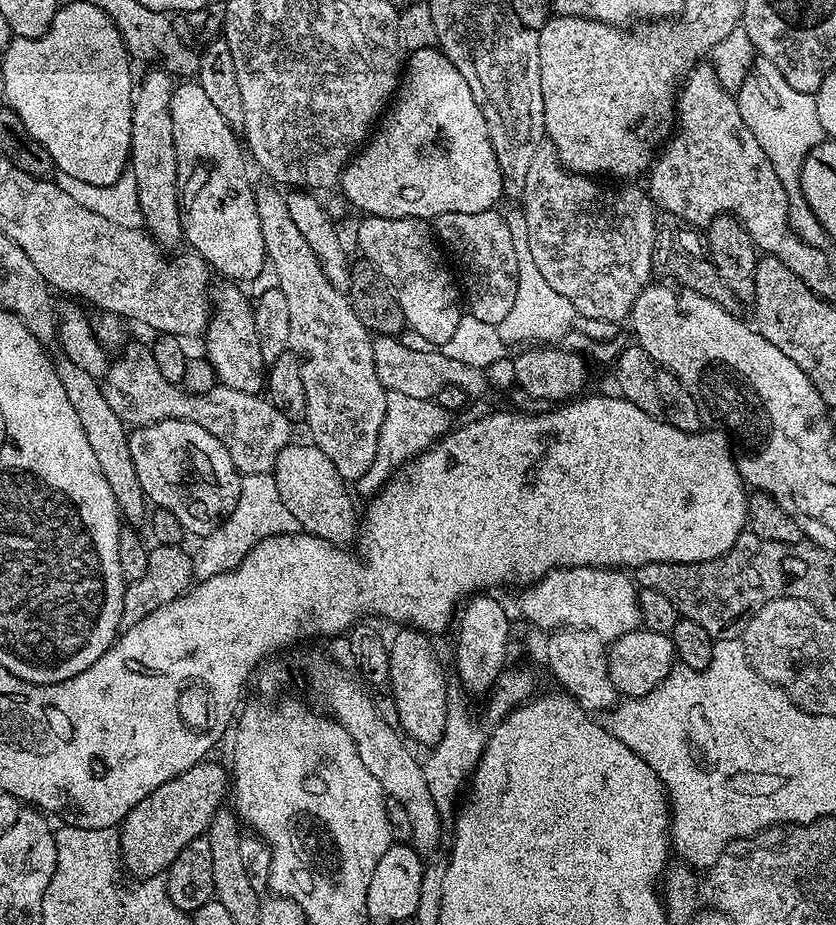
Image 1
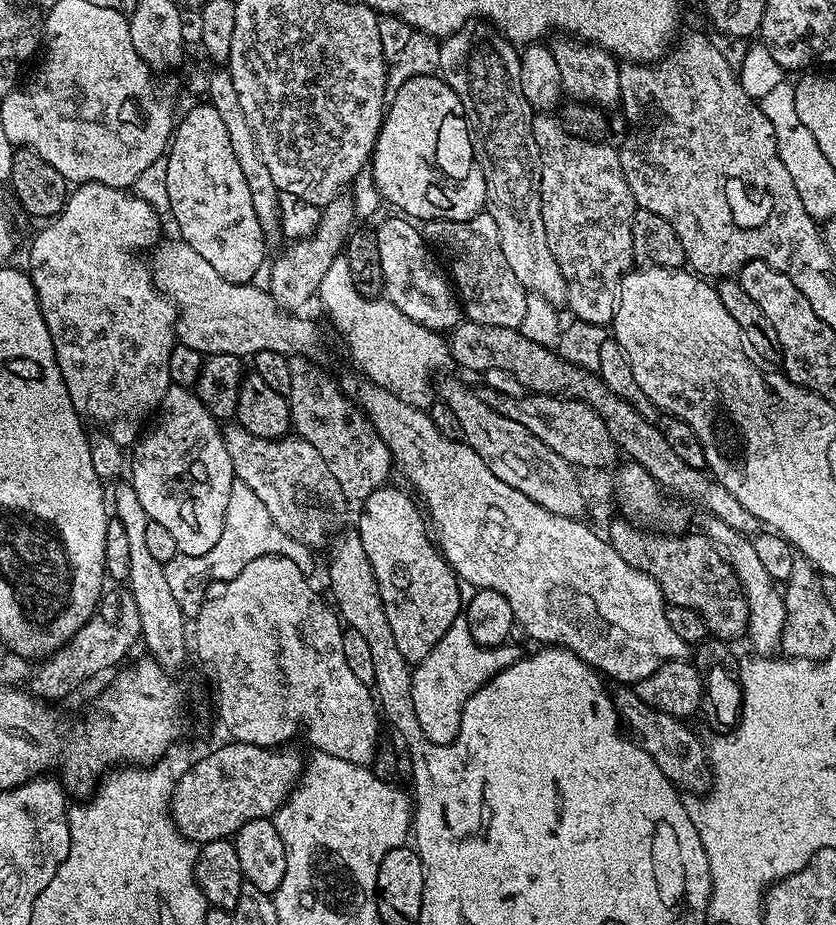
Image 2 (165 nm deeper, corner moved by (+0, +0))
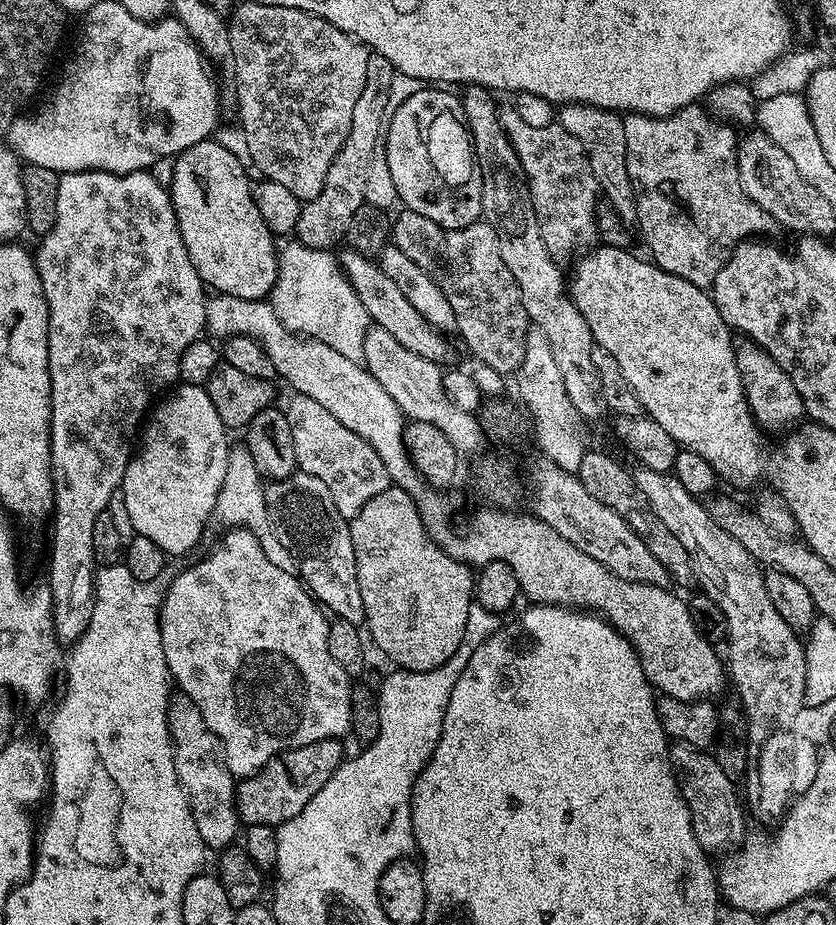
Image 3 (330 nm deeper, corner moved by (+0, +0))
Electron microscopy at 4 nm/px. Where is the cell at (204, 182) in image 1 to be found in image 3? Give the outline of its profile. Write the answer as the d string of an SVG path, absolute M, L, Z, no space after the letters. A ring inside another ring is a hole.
M209 138L187 148L175 162L172 205L200 281L222 296L247 300L271 297L278 274L278 244L254 206L252 184L239 158L216 138Z

